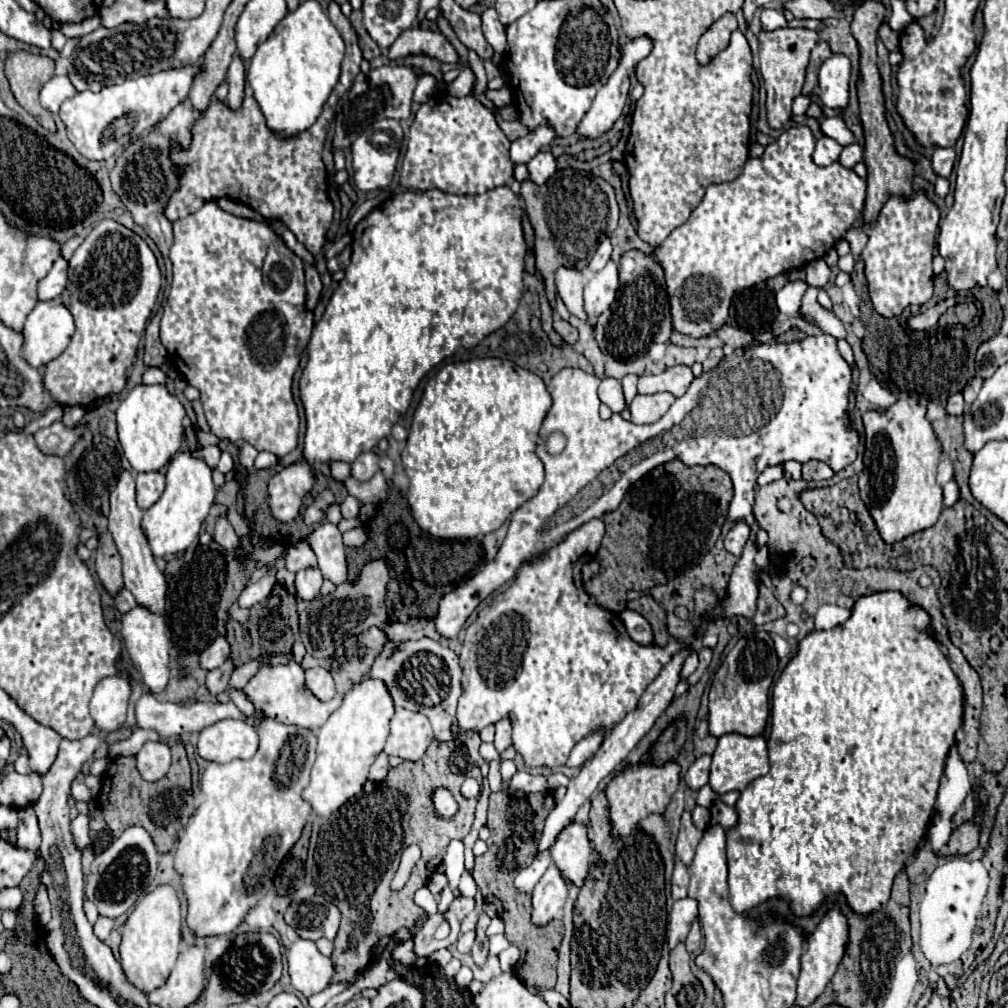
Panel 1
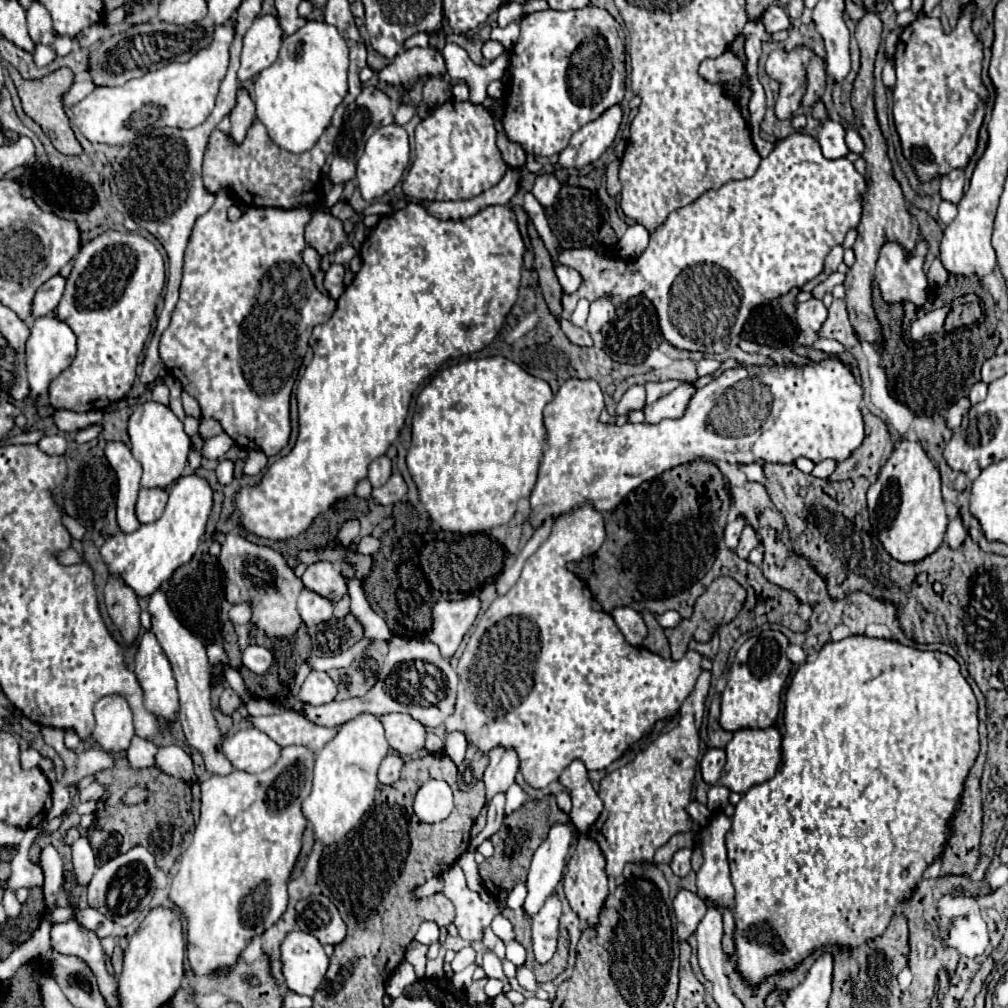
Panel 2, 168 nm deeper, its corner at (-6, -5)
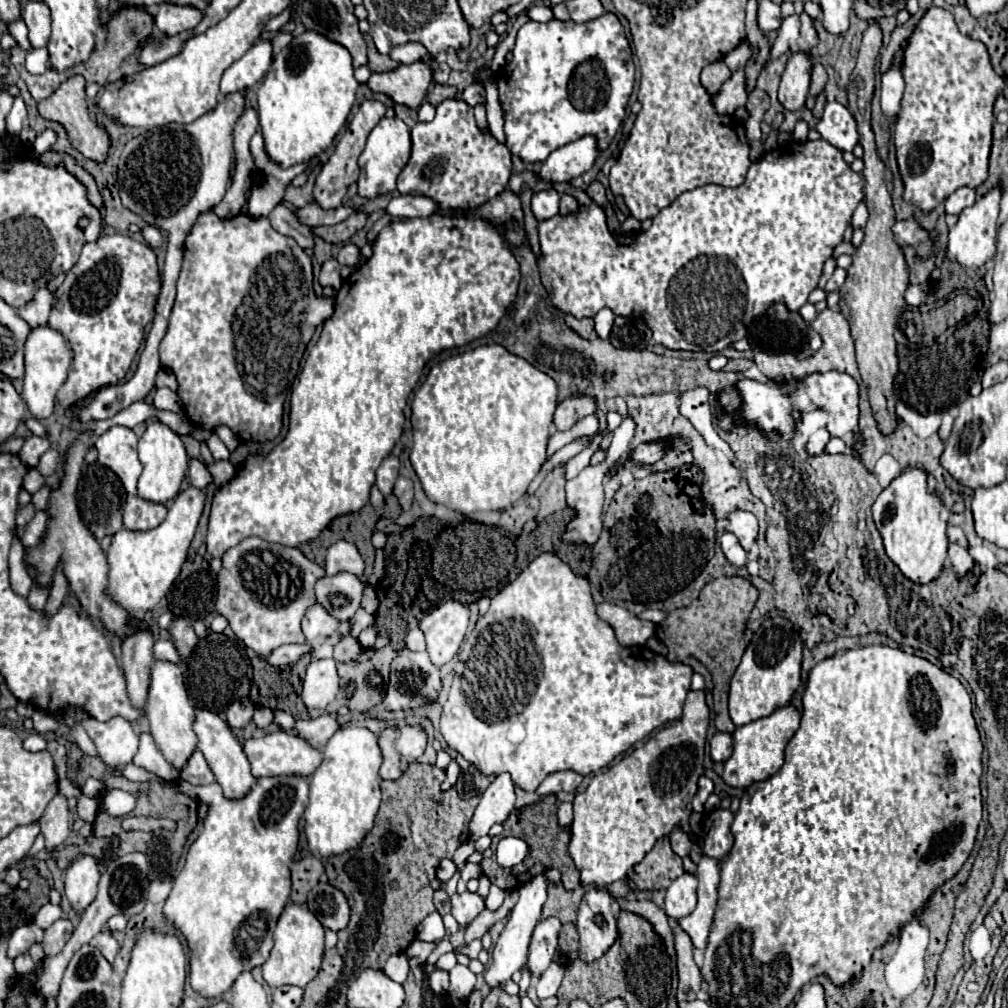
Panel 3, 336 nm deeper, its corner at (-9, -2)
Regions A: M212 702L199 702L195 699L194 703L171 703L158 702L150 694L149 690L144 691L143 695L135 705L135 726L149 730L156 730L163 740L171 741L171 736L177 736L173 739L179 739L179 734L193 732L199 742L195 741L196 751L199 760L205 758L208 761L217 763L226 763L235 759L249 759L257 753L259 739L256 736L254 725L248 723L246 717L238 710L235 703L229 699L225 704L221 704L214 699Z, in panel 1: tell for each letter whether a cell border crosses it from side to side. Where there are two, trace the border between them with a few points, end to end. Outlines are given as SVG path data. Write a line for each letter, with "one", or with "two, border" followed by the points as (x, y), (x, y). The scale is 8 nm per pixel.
A: two, border (246, 720), (230, 717), (219, 719), (203, 727), (196, 735)

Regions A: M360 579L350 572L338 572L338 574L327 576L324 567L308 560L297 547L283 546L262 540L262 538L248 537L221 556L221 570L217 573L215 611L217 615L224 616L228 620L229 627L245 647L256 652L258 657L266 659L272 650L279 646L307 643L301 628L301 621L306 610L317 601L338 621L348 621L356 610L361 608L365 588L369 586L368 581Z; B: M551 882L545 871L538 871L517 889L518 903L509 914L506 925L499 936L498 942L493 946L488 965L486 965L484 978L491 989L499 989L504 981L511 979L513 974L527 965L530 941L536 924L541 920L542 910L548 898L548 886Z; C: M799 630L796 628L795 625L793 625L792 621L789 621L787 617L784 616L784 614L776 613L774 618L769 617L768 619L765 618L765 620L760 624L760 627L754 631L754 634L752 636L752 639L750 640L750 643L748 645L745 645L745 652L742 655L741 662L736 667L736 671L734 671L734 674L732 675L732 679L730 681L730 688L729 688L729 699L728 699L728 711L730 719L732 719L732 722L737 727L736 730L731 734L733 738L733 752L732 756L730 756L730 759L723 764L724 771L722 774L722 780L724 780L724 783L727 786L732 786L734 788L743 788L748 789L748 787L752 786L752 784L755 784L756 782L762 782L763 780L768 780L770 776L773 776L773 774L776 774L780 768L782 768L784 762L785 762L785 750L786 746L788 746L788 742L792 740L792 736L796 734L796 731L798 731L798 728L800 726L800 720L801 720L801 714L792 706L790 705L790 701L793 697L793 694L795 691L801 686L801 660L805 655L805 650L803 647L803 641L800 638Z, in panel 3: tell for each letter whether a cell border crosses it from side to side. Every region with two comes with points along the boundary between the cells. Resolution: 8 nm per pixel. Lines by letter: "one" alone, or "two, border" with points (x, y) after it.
A: two, border (324, 575), (314, 583), (314, 594), (317, 600)
B: one
C: two, border (789, 704), (778, 707), (768, 715), (753, 719), (737, 727)

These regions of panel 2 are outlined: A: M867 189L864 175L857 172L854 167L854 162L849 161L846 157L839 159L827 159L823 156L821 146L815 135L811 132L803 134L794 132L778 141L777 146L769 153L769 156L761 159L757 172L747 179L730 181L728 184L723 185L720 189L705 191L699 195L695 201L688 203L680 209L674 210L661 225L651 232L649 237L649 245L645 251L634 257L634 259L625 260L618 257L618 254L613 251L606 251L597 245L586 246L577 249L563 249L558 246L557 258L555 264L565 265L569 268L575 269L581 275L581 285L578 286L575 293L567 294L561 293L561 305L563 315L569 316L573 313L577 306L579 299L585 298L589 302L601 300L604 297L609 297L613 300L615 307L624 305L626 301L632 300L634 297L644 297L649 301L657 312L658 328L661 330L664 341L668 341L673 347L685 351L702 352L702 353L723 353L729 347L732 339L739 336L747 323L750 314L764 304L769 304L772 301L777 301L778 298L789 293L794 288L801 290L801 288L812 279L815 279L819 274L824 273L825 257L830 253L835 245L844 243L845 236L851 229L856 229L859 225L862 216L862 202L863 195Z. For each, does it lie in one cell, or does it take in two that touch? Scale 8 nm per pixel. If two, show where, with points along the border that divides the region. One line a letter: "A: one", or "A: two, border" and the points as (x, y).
A: one

